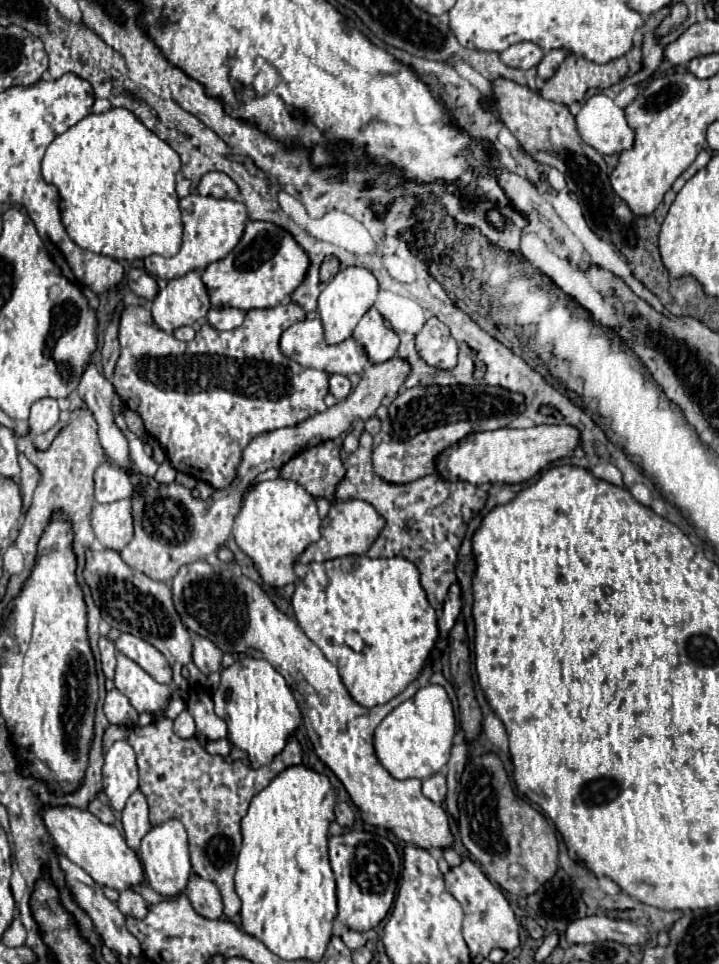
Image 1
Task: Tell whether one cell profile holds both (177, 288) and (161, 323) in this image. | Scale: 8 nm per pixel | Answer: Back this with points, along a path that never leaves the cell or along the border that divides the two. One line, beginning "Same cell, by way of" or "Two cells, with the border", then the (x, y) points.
Same cell, by way of (173, 317), (162, 320)

